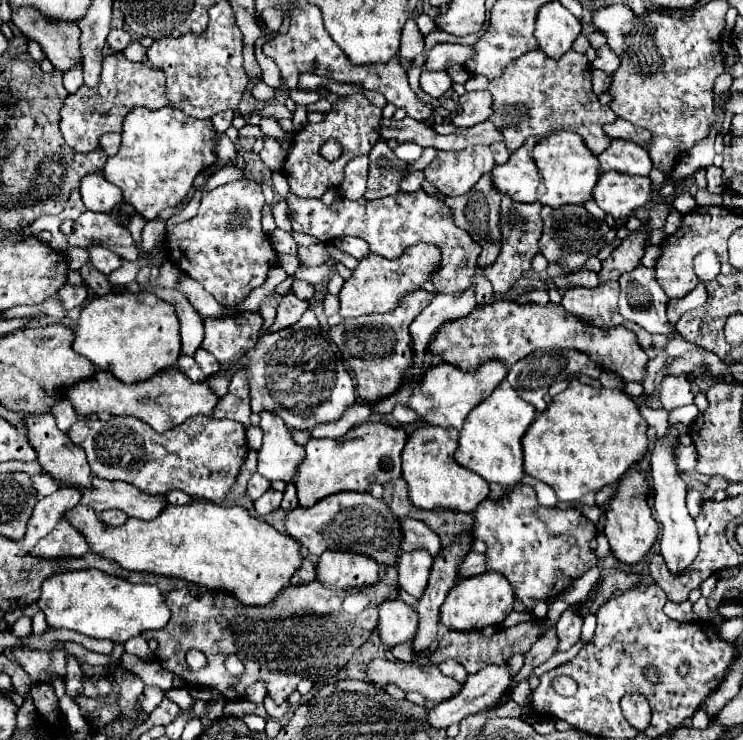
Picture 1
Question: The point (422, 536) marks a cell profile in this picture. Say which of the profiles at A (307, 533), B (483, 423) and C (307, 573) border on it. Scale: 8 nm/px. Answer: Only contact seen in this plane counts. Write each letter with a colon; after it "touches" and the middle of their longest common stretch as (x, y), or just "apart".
A: touches (400, 535)
B: apart
C: apart

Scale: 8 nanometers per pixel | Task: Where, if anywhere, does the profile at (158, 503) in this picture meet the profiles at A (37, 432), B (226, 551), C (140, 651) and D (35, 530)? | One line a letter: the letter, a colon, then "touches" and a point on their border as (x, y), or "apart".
A: touches (91, 482)
B: touches (152, 518)
C: apart
D: touches (81, 496)

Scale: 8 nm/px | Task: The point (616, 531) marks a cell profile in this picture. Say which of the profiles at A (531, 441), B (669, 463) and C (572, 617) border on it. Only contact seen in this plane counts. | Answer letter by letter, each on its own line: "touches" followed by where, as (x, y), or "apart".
A: touches (625, 472)
B: touches (656, 520)
C: apart

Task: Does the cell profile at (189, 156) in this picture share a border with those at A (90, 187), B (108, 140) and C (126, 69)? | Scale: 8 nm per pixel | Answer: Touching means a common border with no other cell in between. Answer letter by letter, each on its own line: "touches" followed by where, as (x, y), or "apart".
A: touches (113, 184)
B: touches (119, 147)
C: touches (140, 106)

